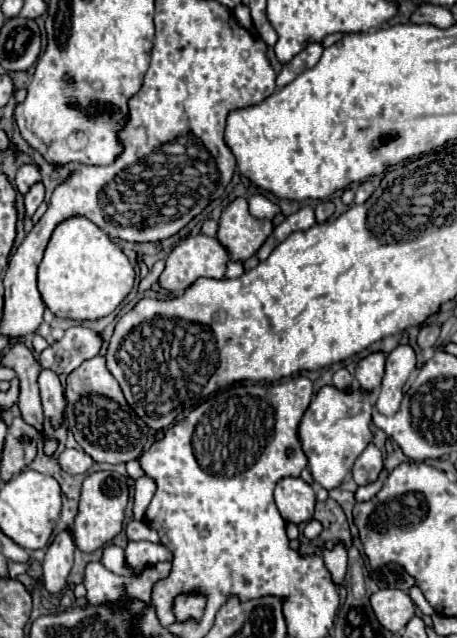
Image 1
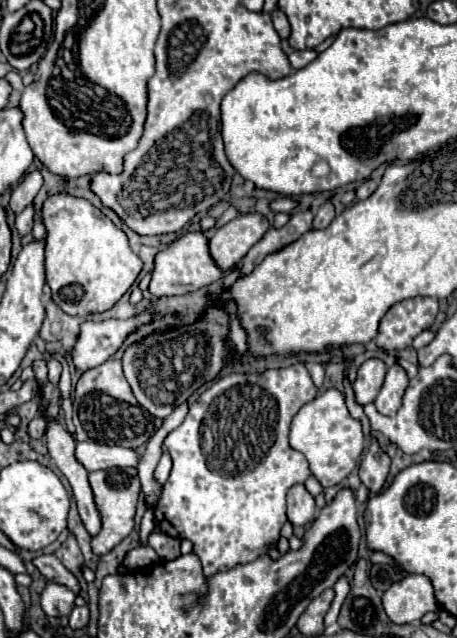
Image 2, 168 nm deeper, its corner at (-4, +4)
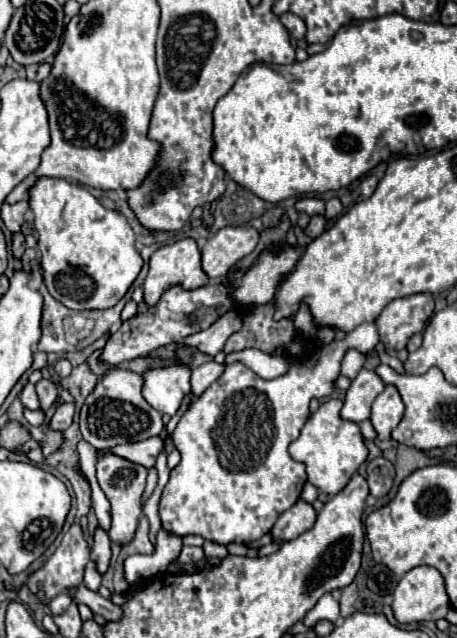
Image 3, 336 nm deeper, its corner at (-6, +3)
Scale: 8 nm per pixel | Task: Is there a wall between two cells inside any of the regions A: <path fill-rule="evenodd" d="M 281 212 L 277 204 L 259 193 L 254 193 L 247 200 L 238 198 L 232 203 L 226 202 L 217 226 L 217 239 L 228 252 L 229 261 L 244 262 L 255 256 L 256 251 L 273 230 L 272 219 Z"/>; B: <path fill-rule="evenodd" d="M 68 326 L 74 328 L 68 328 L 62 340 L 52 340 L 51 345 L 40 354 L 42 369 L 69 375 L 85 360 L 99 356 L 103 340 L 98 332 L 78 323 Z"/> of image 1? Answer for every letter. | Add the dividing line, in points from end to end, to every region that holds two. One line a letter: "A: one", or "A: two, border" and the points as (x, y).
A: two, border (247, 200), (248, 210), (252, 215), (271, 221)
B: one

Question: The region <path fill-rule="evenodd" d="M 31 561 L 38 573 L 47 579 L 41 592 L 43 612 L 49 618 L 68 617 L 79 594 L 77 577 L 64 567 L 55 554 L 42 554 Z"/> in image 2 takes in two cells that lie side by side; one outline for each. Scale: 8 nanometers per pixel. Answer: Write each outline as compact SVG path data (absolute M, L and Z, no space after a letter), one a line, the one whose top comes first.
M42 554L31 560L32 564L38 569L38 573L43 574L47 580L55 580L59 584L64 584L71 591L79 594L79 581L77 577L68 571L63 563L58 560L55 554Z
M47 580L41 592L43 612L49 618L68 617L75 606L76 593L55 580Z

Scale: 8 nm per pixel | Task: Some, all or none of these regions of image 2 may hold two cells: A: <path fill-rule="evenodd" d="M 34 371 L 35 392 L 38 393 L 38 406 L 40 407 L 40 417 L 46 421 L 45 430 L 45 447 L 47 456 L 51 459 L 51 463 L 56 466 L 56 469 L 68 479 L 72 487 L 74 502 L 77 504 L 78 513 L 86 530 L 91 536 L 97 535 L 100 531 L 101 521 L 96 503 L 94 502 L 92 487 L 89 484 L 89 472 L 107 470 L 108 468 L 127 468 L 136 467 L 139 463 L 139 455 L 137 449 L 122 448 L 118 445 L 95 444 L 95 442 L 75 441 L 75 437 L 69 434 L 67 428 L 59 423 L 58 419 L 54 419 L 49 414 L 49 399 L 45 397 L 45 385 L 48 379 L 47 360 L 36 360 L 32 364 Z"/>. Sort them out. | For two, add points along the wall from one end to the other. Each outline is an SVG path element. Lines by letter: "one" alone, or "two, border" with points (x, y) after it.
A: two, border (76, 441), (73, 451), (74, 457), (88, 473)

